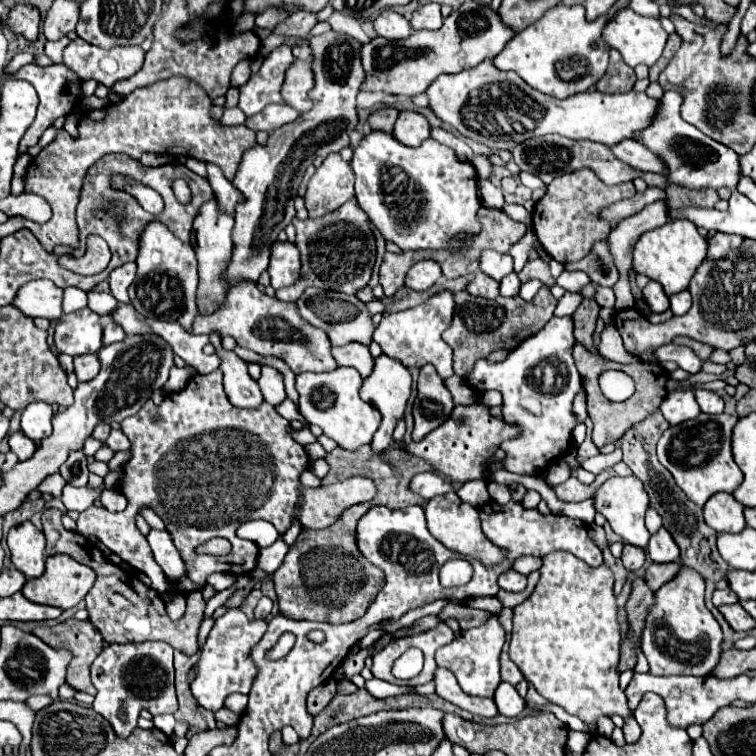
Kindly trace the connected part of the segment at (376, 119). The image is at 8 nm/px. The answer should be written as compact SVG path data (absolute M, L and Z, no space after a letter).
M386 107L386 109L378 109L374 111L370 117L368 117L368 123L372 129L380 129L380 131L392 131L394 129L394 121L398 117L398 111L392 109L392 107Z

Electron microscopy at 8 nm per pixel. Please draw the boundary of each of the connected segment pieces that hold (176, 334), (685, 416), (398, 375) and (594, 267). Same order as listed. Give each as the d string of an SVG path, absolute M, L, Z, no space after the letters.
M147 318L146 323L156 335L168 339L174 353L180 355L184 361L192 361L192 365L196 367L204 367L208 363L208 357L202 353L204 345L208 343L208 335L192 335L178 323L166 323L160 319Z
M690 389L668 393L660 405L660 411L670 425L678 425L682 421L688 421L700 415L700 407L694 399L694 391Z
M384 353L374 359L374 371L370 373L370 377L366 377L362 381L362 387L360 387L360 397L364 401L372 403L374 407L378 407L378 411L382 413L382 423L380 423L376 435L374 435L374 441L370 443L374 455L382 455L390 447L398 447L398 449L404 447L400 441L396 441L392 437L392 431L396 427L396 421L404 415L404 407L406 407L406 401L410 397L410 387L412 387L412 375L406 367L402 367L398 361L390 359Z
M608 239L596 241L586 259L566 265L566 269L580 269L590 277L590 281L602 287L614 287L614 283L618 281L618 269L614 267L614 257L610 255Z

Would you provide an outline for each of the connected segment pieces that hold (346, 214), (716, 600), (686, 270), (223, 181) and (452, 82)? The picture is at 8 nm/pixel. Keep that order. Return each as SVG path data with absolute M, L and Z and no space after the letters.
M356 199L346 201L342 207L338 207L332 213L326 213L318 219L306 219L300 221L298 217L292 219L292 225L296 227L296 247L302 257L302 269L298 283L278 289L276 297L282 301L296 301L304 287L322 287L330 291L342 291L348 295L356 295L360 289L364 289L370 281L372 267L376 261L376 241L372 235L372 223L368 215L358 207Z
M724 589L724 591L714 591L714 597L712 597L712 603L716 607L720 605L730 605L730 603L738 603L738 595L732 591L732 589Z
M674 219L658 229L644 233L638 239L638 243L634 245L632 267L636 269L636 273L642 273L652 281L658 281L664 287L666 295L674 295L688 289L690 279L694 277L700 263L706 259L706 251L708 243L698 233L698 227L688 219Z
M206 165L206 173L208 173L208 181L212 185L214 197L218 201L218 207L222 211L226 211L228 215L234 215L234 207L238 203L242 203L242 193L222 175L218 165Z
M490 59L482 61L480 65L454 73L454 75L440 75L428 89L428 99L430 99L430 107L434 109L434 113L446 121L448 125L452 125L454 129L458 129L464 137L470 135L470 127L466 127L466 123L462 123L462 107L466 105L466 99L470 99L470 91L476 91L478 87L486 87L486 83L514 83L520 91L526 91L526 83L514 73L514 71L498 71L494 67L494 63Z

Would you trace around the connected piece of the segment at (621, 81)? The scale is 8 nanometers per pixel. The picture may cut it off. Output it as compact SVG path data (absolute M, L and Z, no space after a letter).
M610 51L610 65L608 71L604 73L604 77L596 83L596 89L602 93L626 93L634 87L636 83L636 75L632 67L626 67L626 63L622 63L618 51Z

